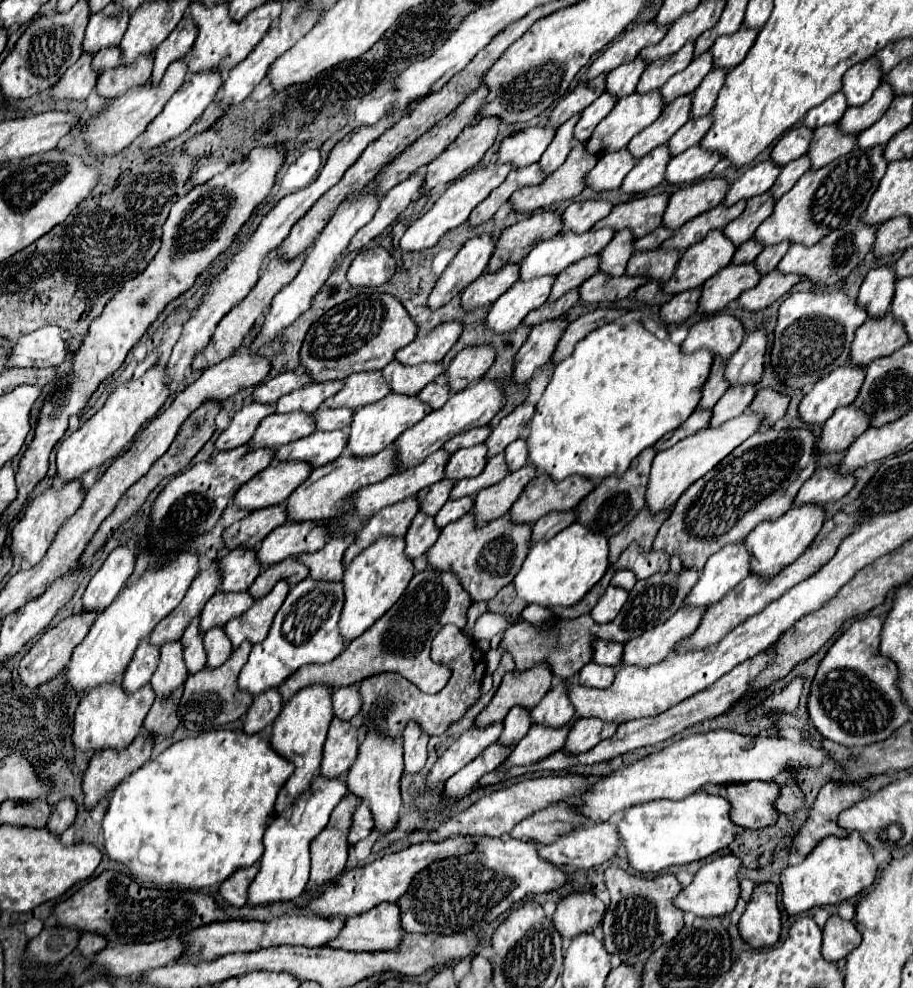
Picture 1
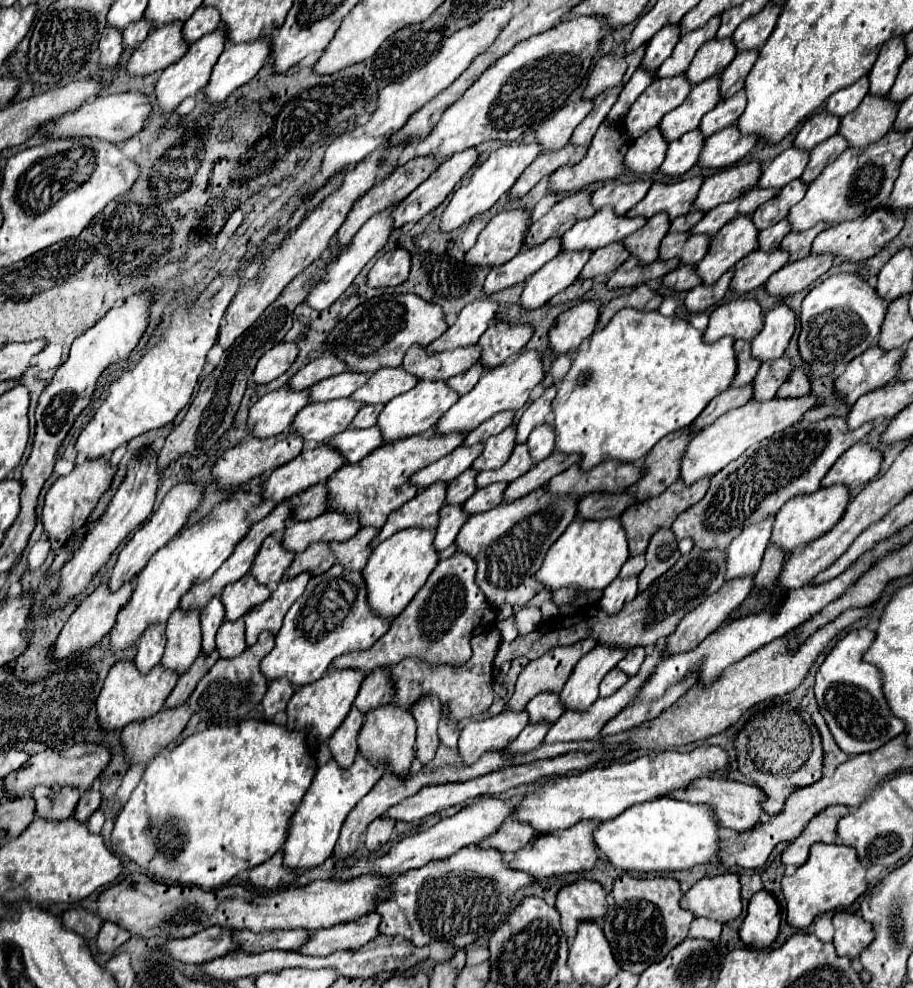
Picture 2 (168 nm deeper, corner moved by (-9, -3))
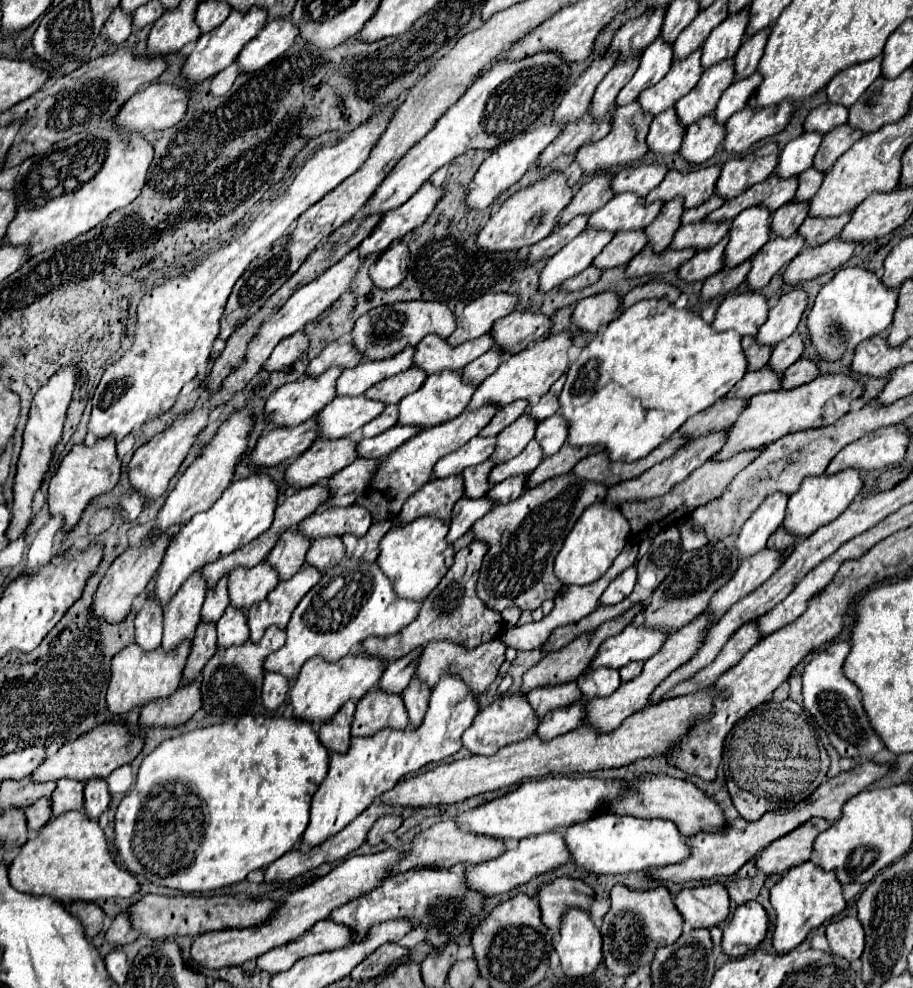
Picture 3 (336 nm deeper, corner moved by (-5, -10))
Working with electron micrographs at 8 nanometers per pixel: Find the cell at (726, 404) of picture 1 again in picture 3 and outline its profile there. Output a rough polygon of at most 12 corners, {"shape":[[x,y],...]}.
{"shape":[[800,336],[772,350],[768,366],[782,376],[784,370],[802,356]]}

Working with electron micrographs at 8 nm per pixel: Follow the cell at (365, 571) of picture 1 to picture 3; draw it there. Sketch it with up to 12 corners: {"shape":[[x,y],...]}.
{"shape":[[448,526],[390,530],[378,568],[396,596],[424,600],[454,560]]}

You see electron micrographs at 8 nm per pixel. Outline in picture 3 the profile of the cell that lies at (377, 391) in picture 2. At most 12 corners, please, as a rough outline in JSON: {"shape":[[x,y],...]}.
{"shape":[[410,368],[364,392],[370,400],[398,404],[416,392],[426,374]]}

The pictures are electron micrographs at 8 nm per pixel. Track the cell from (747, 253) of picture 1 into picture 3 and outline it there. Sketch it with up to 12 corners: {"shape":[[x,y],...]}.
{"shape":[[788,202],[772,216],[772,238],[790,238],[808,202]]}

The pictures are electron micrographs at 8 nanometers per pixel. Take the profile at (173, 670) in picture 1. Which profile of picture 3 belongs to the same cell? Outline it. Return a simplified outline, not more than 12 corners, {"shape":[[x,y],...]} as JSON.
{"shape":[[194,572],[164,608],[162,648],[194,640],[204,580]]}

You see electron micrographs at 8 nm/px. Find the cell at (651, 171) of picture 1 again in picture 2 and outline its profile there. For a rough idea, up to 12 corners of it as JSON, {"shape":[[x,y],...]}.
{"shape":[[700,129],[672,141],[660,171],[680,177],[698,163]]}

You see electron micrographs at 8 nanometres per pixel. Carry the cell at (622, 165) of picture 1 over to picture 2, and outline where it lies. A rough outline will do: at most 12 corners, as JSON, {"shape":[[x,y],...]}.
{"shape":[[660,127],[632,143],[624,165],[636,175],[662,165],[668,149]]}

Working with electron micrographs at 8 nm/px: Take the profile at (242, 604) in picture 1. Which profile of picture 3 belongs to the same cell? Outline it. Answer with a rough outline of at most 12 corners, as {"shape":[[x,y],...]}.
{"shape":[[260,562],[228,576],[230,604],[248,610],[278,584]]}

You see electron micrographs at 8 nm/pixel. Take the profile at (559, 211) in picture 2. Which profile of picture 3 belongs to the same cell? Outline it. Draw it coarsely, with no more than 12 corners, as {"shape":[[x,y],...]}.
{"shape":[[596,174],[564,208],[558,228],[578,214],[600,210],[614,192],[610,176]]}

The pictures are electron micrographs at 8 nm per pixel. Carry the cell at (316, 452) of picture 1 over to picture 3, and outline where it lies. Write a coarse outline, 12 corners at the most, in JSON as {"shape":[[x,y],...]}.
{"shape":[[394,426],[362,438],[360,458],[382,458],[412,438],[414,426]]}

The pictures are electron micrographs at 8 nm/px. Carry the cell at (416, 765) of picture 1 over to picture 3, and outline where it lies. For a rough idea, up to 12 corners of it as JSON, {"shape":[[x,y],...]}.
{"shape":[[412,678],[402,692],[410,726],[418,728],[428,710],[430,688]]}

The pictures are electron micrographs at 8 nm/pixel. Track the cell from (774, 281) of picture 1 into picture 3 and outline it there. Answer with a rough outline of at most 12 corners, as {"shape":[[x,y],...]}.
{"shape":[[832,238],[804,248],[784,270],[796,286],[838,270],[856,244]]}

